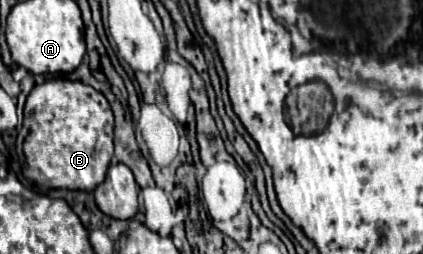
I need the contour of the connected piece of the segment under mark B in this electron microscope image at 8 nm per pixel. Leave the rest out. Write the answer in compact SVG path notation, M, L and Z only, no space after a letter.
M52 78L40 86L34 86L26 98L24 106L24 126L16 140L16 152L26 180L46 186L46 188L66 188L94 192L98 184L104 182L110 160L114 156L114 114L108 100L96 92L92 86L82 82Z

